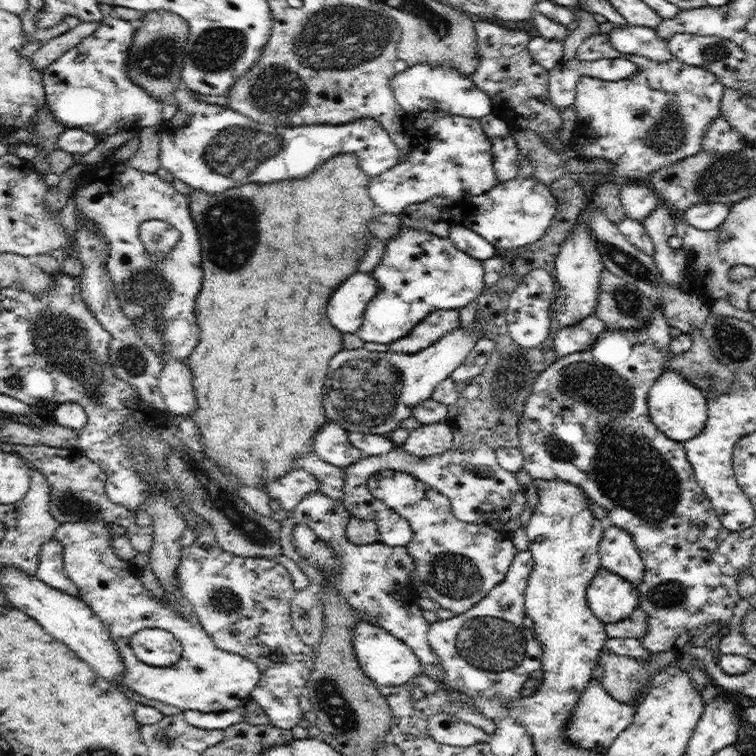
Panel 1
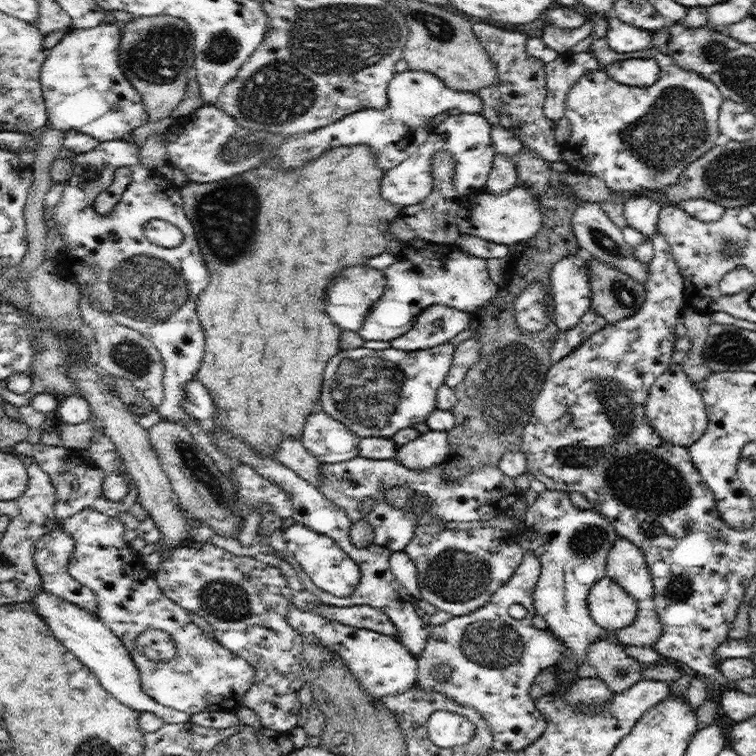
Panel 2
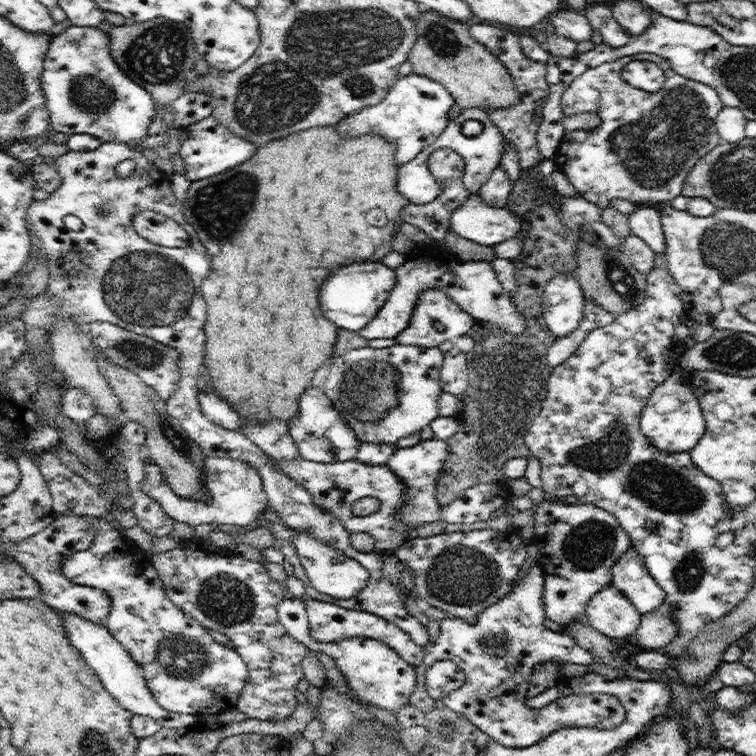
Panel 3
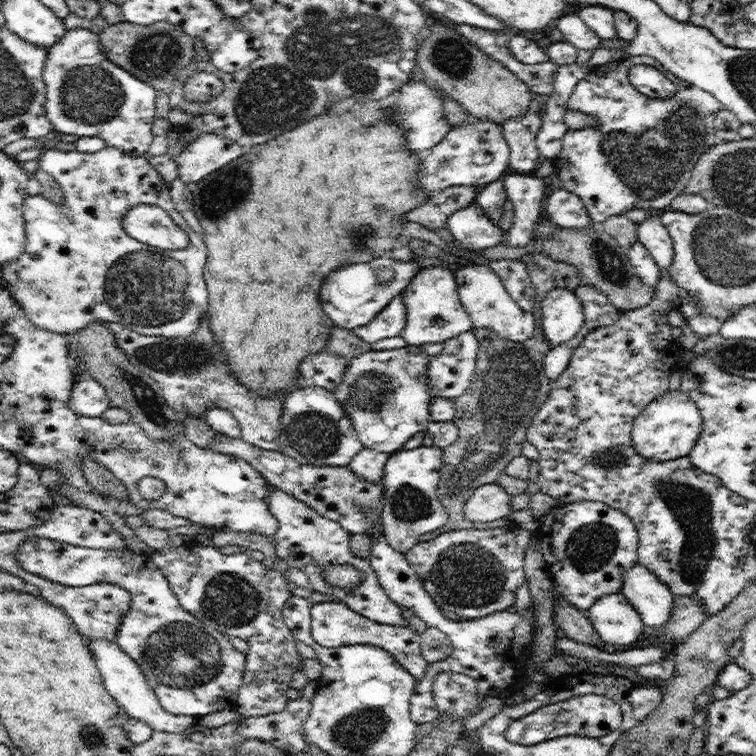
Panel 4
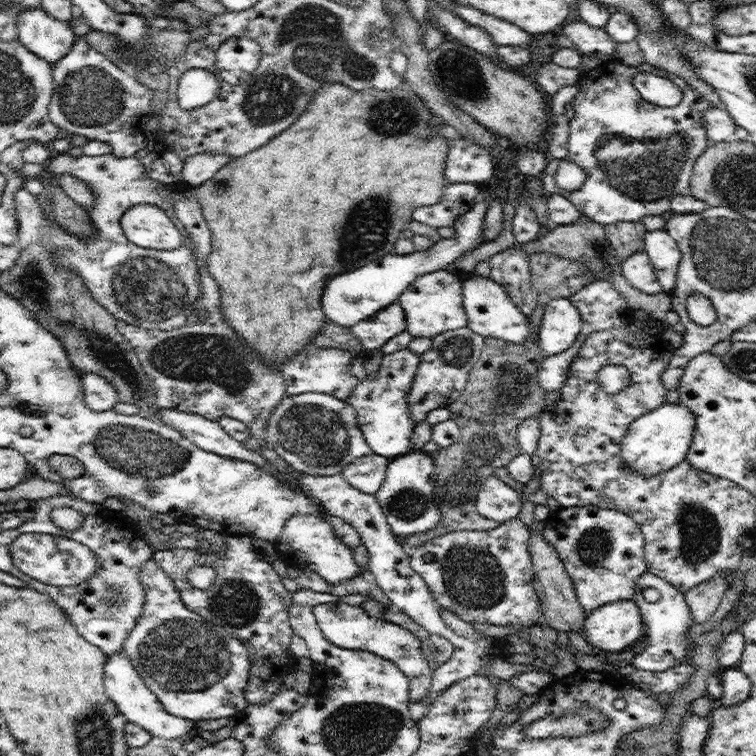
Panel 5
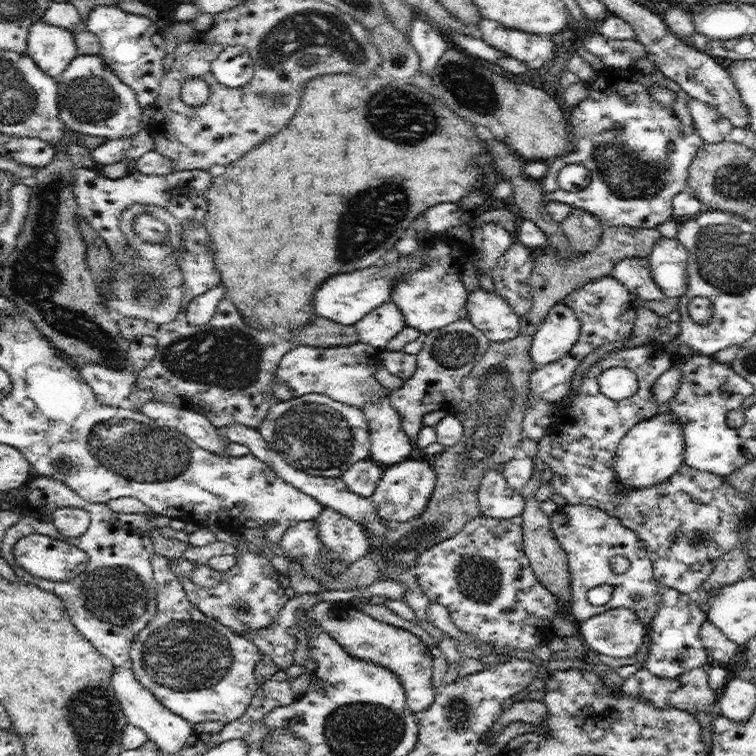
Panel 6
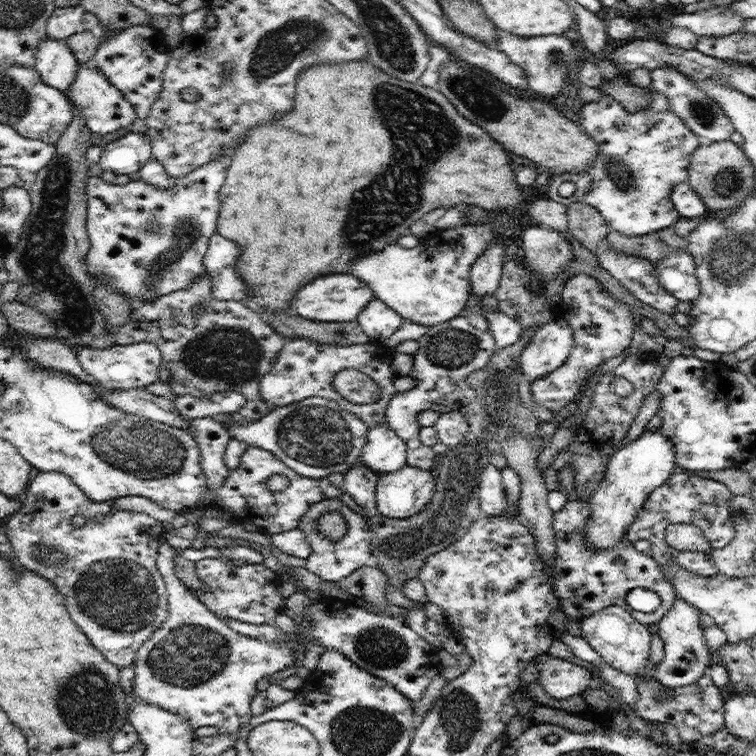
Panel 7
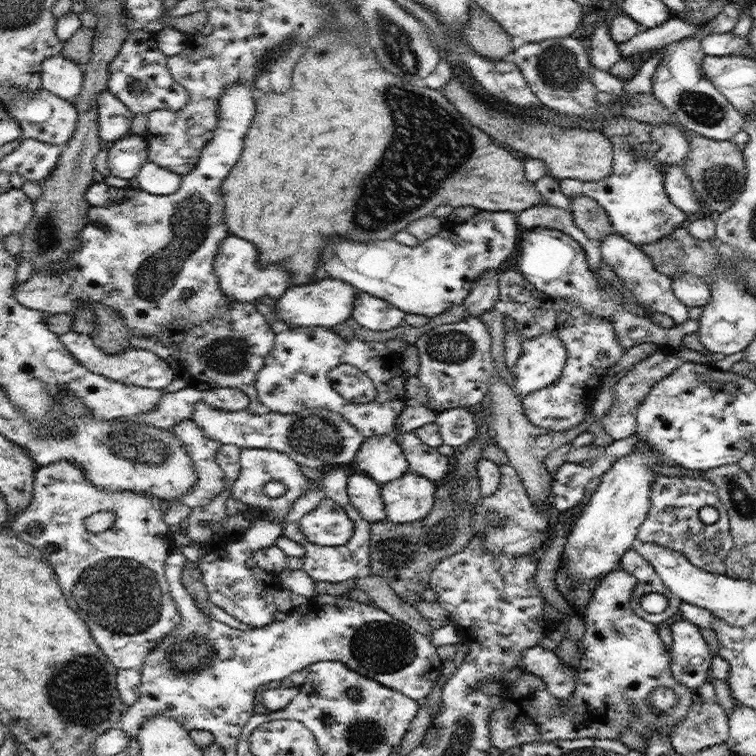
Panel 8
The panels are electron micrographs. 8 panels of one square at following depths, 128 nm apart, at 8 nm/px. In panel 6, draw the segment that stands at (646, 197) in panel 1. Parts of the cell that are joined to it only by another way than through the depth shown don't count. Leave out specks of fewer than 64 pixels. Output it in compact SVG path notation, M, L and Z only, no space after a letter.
M661 238L649 255L649 266L654 282L666 297L686 294L688 252L677 238Z

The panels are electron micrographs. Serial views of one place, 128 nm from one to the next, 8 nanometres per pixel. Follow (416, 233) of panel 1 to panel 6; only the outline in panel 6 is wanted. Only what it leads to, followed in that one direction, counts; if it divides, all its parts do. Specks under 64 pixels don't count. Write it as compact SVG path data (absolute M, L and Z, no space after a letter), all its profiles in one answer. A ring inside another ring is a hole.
M470 291L467 316L490 341L510 341L519 333L520 317L496 291ZM392 301L385 302L372 309L354 326L357 328L360 342L384 349L388 340L407 326L402 311Z

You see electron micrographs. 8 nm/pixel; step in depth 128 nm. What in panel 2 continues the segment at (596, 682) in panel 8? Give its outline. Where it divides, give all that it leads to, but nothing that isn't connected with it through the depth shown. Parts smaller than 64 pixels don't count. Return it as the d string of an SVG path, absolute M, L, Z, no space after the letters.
M608 575L595 582L587 600L592 619L611 637L636 619L638 602Z

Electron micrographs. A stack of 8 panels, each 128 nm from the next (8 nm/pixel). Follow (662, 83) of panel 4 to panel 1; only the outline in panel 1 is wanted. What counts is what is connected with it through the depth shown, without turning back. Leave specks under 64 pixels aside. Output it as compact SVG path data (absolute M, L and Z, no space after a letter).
M626 55L622 58L603 58L600 60L580 60L574 56L553 66L549 70L550 100L564 110L575 101L576 85L581 76L616 82L630 78L639 68Z

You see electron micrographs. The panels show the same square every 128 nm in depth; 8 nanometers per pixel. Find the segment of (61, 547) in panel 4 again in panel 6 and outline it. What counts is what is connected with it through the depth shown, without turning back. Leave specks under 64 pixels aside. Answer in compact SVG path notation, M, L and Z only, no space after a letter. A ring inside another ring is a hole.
M38 533L18 540L13 555L24 570L54 582L69 581L88 562L87 555L75 544ZM158 553L151 558L154 586L157 588L156 617L148 622L146 629L132 642L130 659L132 671L138 679L168 710L195 724L206 720L218 720L228 724L238 720L248 708L259 687L254 676L256 664L262 658L261 650L245 636L240 636L220 622L208 618L188 602L187 594L178 575L172 570L171 562Z

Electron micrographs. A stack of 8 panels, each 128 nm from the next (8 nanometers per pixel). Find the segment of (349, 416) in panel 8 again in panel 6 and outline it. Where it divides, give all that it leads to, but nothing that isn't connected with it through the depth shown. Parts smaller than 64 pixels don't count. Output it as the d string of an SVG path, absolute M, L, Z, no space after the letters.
M358 341L348 346L320 348L310 345L293 345L280 361L273 378L273 394L277 401L286 402L292 398L310 393L325 394L334 401L362 409L368 401L372 404L386 397L389 389L384 388L375 377L381 364L382 348Z

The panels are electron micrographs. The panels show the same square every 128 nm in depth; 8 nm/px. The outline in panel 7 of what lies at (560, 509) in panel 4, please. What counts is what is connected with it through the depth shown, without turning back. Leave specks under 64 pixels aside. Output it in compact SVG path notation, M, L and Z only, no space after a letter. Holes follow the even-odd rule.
M576 499L568 501L562 510L553 512L553 529L555 530L556 550L553 556L553 570L551 580L556 599L560 601L561 611L578 622L584 621L592 614L599 612L606 606L620 606L628 610L627 594L634 588L653 590L660 596L660 607L656 612L644 613L629 609L631 616L644 625L651 625L662 620L670 611L677 594L673 584L659 564L648 554L639 552L625 536L620 544L613 548L591 548L585 533L586 523L590 518L588 501ZM622 558L624 565L617 566L614 562Z

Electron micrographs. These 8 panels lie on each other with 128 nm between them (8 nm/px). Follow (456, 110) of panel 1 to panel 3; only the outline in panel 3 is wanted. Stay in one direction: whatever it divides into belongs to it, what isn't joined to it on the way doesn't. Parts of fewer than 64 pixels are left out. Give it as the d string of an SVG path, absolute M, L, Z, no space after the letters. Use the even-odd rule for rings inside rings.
M412 72L406 76L400 75L382 102L346 116L336 124L336 128L346 136L350 134L350 138L360 138L374 132L382 140L392 141L396 146L394 160L396 164L404 165L416 159L426 146L431 146L442 135L448 127L448 111L454 106L455 98L452 98L450 91L442 83ZM212 115L205 117L198 123L182 127L181 130L182 134L179 140L182 149L180 154L185 164L186 178L191 182L212 177L213 174L223 173L233 169L234 166L240 166L242 162L250 160L252 154L259 147L254 145L254 142L238 137L233 131L228 131Z

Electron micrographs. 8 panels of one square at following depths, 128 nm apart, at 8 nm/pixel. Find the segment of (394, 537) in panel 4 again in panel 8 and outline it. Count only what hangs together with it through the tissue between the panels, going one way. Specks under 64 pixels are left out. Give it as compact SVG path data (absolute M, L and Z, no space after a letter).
M410 470L382 485L387 519L402 523L424 518L433 509L437 485L437 482Z

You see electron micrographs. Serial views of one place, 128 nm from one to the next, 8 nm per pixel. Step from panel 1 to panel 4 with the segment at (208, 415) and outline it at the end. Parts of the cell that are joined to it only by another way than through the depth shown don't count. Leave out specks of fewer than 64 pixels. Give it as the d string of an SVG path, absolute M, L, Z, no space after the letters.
M356 97L342 98L341 101L335 102L332 108L322 113L322 116L314 116L310 122L304 122L302 126L296 126L294 130L246 150L242 157L236 158L226 167L214 170L213 173L202 178L202 181L189 185L192 202L194 202L193 209L204 228L203 239L207 246L208 262L206 262L203 277L209 292L208 314L209 323L212 324L211 329L216 334L216 340L228 352L229 367L234 372L234 376L240 378L239 381L243 385L254 390L262 398L270 398L272 393L287 394L295 390L297 378L294 376L298 374L302 360L310 354L320 352L324 346L327 346L327 340L331 337L330 333L334 324L320 306L322 282L318 280L324 280L332 270L338 270L342 266L372 262L376 258L389 255L390 250L397 245L398 236L405 232L404 224L407 221L405 214L414 210L414 207L426 203L428 199L424 190L418 186L421 155L414 154L406 146L404 132L396 126L396 123L388 120L391 116L390 103L392 100L382 105L380 101L370 99L359 101Z

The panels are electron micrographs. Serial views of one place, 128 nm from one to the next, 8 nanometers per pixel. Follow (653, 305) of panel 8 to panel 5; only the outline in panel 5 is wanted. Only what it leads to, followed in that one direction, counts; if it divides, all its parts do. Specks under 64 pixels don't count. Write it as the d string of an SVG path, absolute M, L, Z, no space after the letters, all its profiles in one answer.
M639 250L622 262L621 275L631 286L646 294L658 294L663 291L644 250Z

